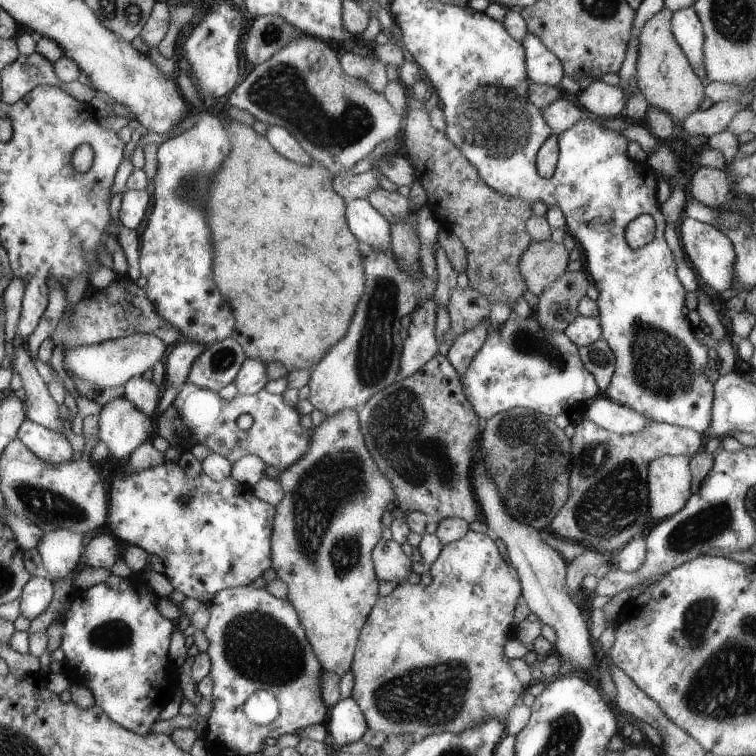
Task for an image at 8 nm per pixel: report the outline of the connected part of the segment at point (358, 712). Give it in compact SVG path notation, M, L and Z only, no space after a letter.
M352 697L341 699L329 710L328 721L324 726L334 742L341 747L361 740L369 730L360 706Z

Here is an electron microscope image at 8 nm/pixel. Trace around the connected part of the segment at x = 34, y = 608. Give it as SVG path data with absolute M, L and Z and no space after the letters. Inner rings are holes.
M32 576L20 594L20 615L29 621L43 614L54 596L54 586L46 578Z

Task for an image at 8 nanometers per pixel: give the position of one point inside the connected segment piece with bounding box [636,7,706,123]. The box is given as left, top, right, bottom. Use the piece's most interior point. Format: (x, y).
(665, 78)

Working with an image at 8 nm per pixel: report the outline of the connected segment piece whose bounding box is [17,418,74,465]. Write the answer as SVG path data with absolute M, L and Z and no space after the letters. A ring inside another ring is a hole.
M26 418L20 426L17 438L34 454L50 465L68 463L73 460L74 450L62 433L56 433Z

